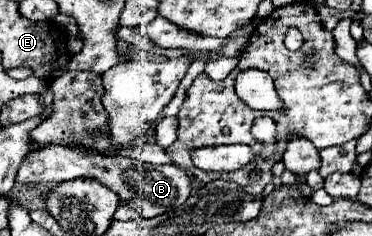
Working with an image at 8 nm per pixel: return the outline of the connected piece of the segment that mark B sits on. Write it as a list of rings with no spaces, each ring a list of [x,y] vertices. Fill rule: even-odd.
[[[46,145],[36,151],[30,151],[22,161],[16,181],[18,183],[62,183],[74,177],[98,179],[102,185],[116,191],[120,205],[114,213],[114,219],[136,219],[136,217],[158,217],[166,211],[180,207],[192,191],[192,179],[186,169],[178,165],[150,165],[132,157],[122,155],[98,155],[94,151],[70,149],[58,145]]]

